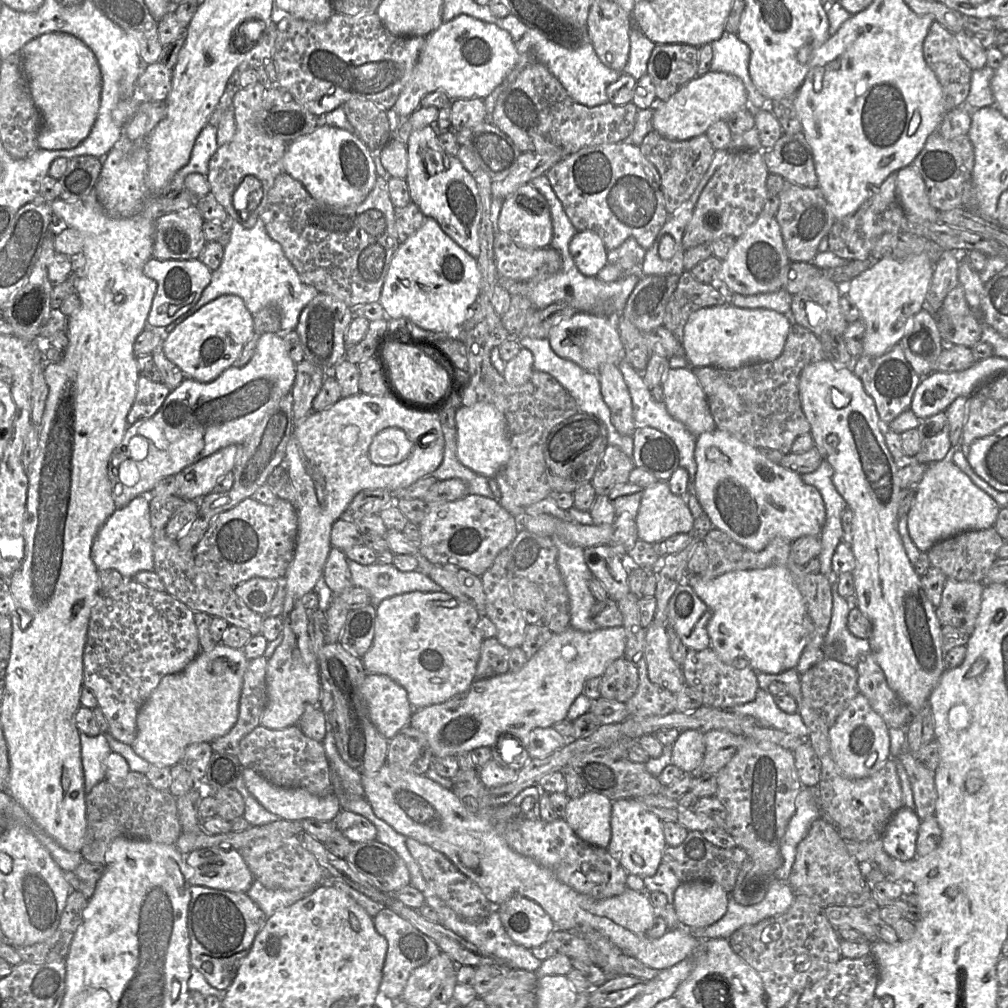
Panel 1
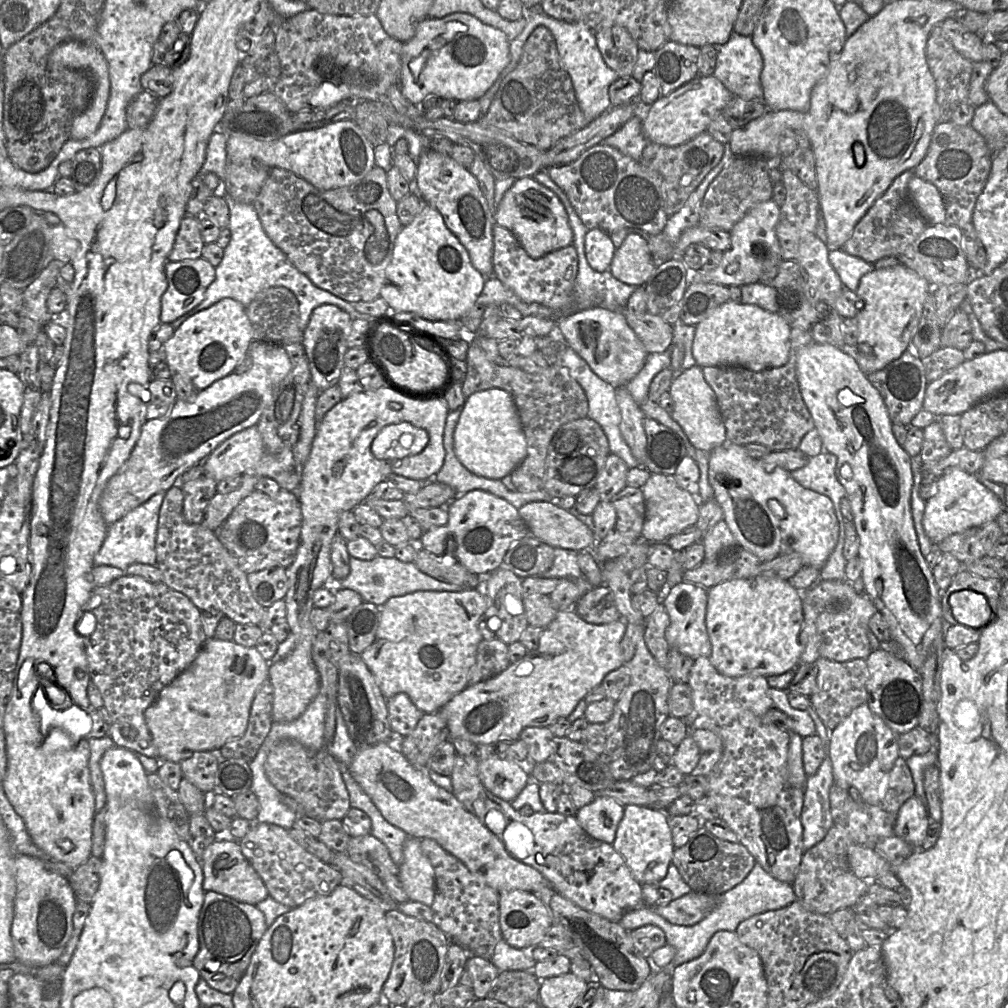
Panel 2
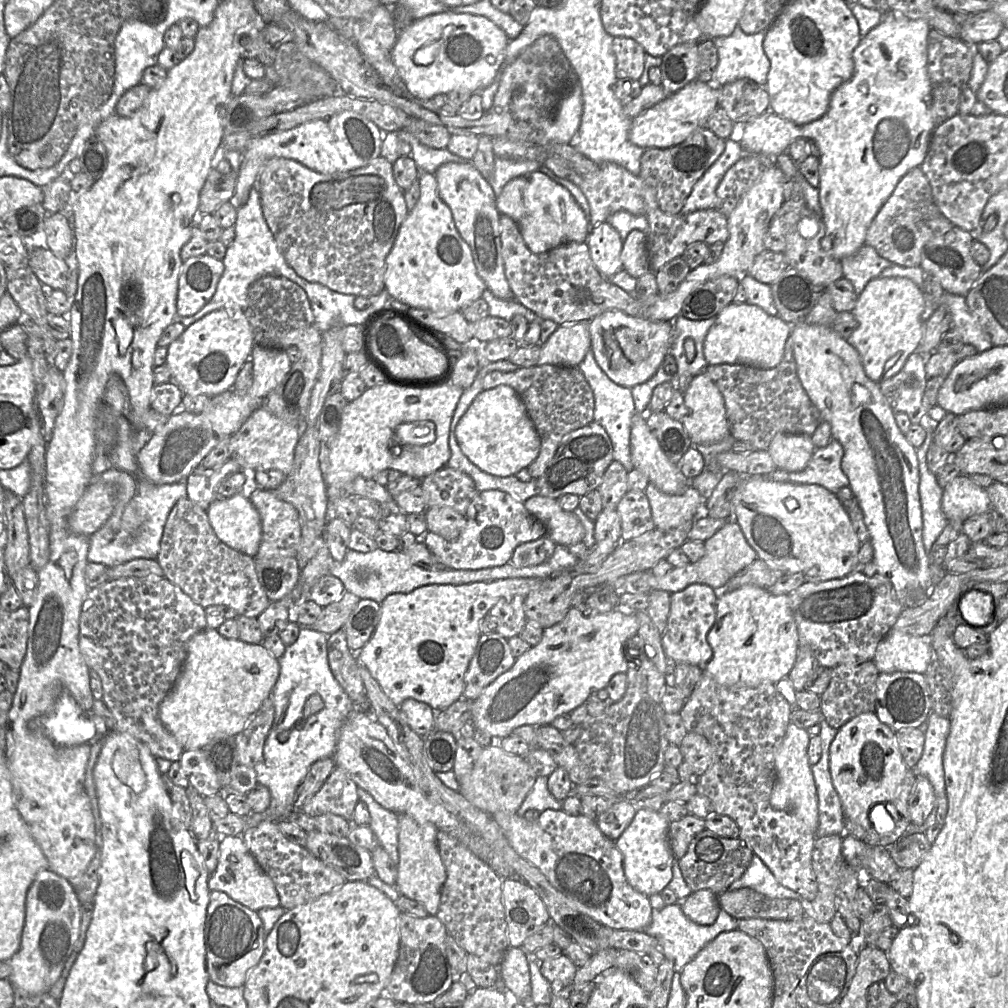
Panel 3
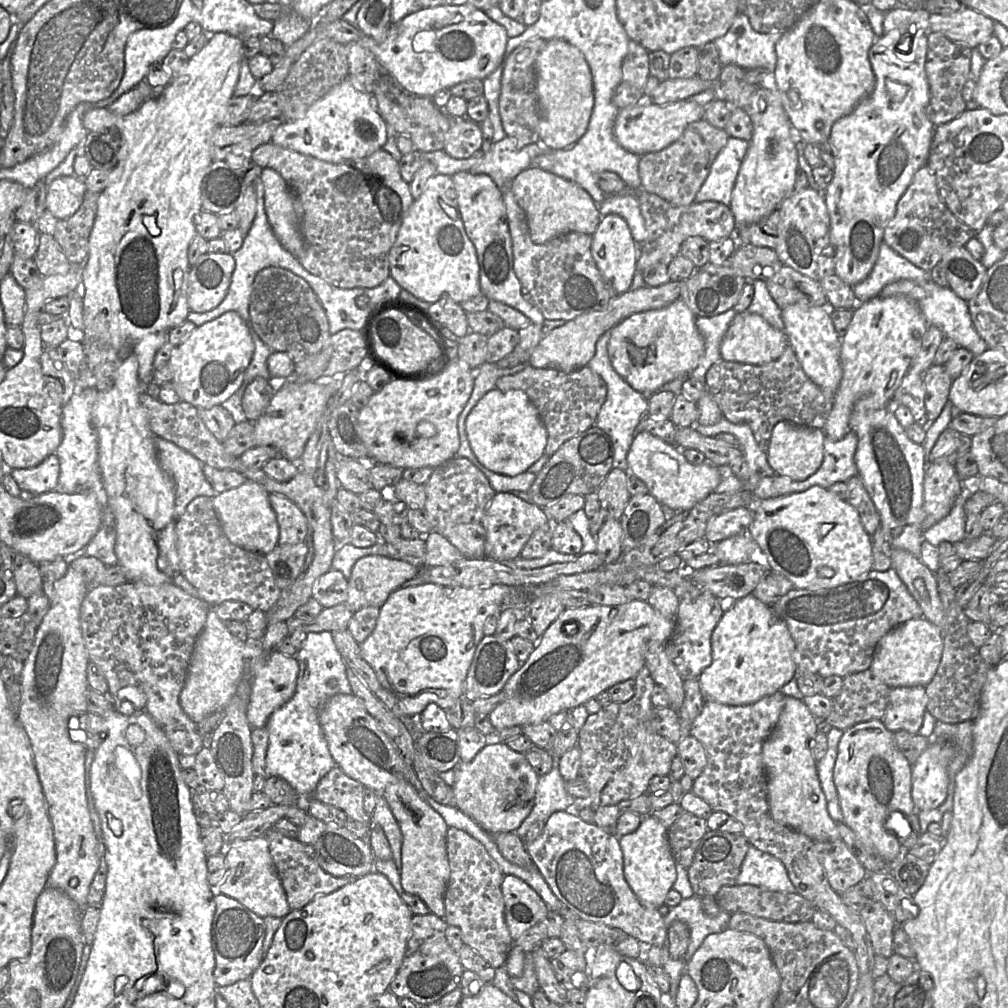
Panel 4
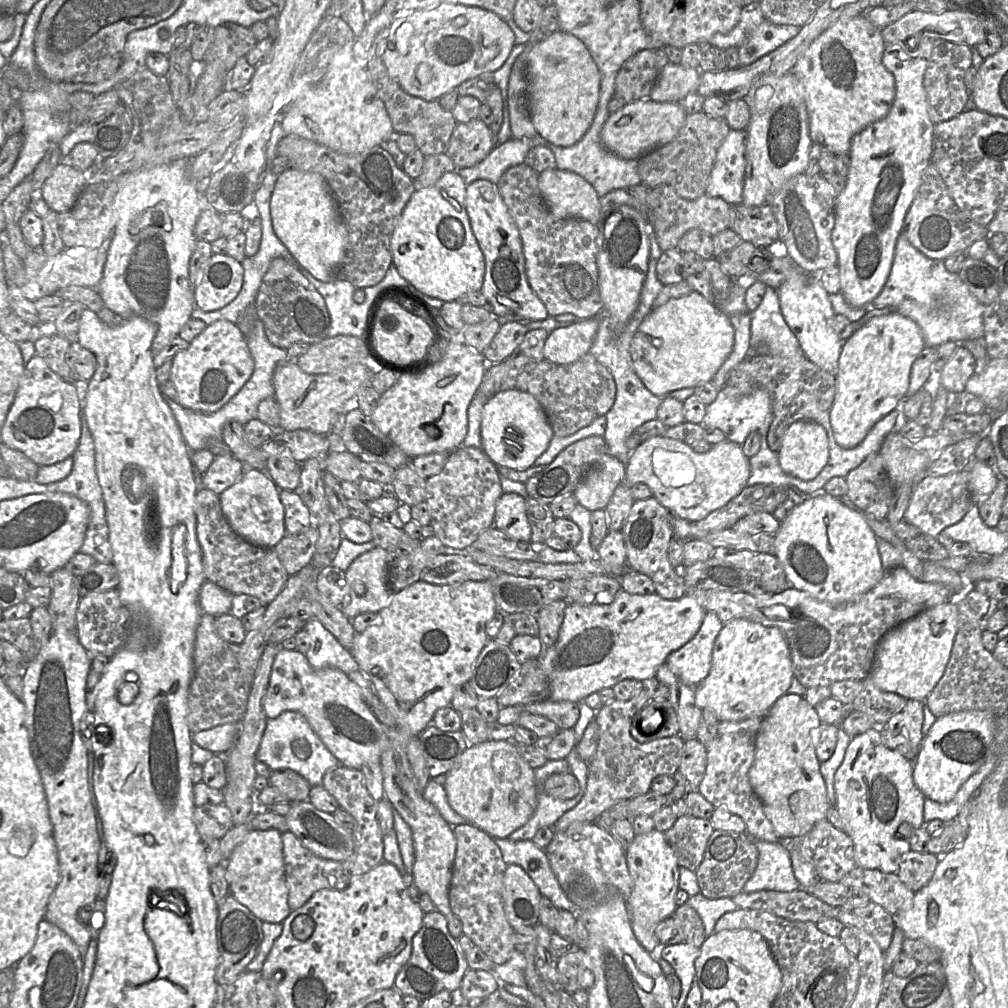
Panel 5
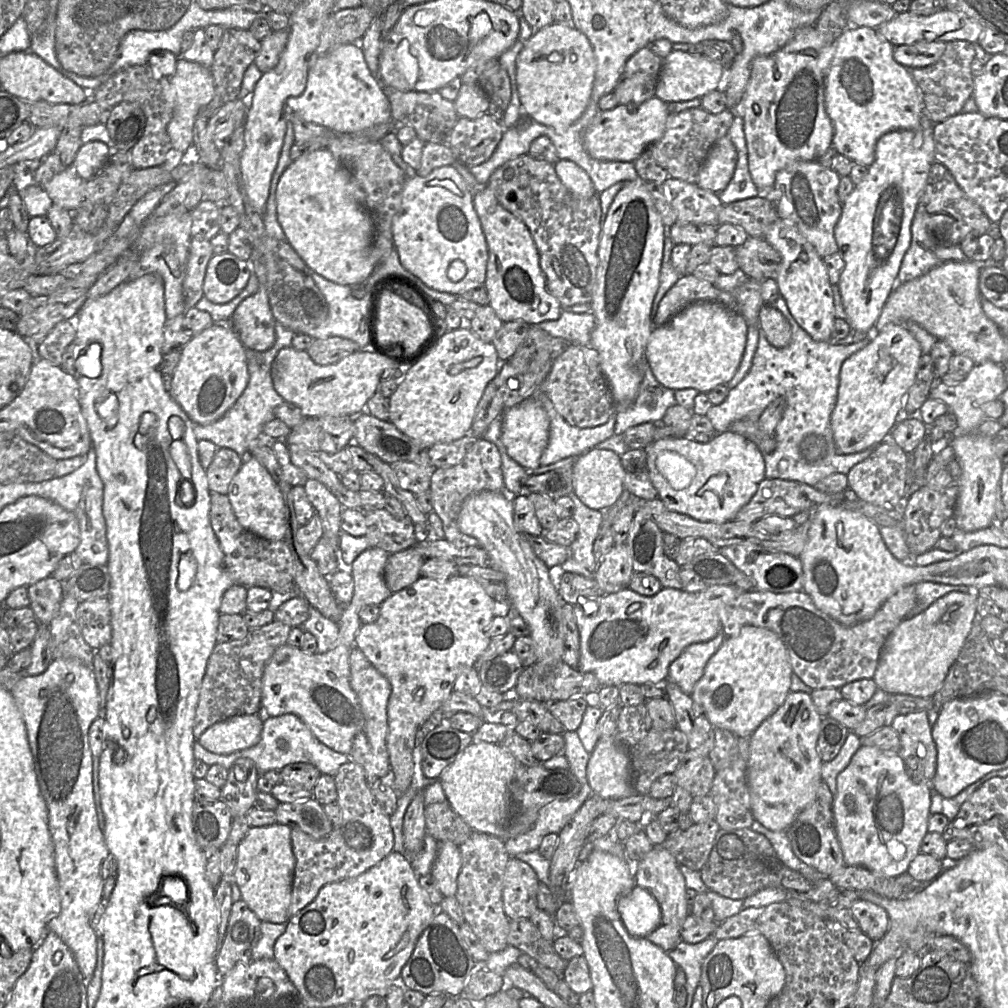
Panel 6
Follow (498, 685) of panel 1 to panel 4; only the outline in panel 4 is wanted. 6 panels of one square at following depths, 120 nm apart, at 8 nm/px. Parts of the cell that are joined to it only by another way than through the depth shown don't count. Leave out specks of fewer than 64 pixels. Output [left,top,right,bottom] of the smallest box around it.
[488,599,675,731]

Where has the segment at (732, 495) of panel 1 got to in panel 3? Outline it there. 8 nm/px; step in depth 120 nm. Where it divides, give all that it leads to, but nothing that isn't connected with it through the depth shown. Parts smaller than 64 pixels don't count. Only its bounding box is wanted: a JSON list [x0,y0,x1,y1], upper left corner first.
[732,476,863,582]

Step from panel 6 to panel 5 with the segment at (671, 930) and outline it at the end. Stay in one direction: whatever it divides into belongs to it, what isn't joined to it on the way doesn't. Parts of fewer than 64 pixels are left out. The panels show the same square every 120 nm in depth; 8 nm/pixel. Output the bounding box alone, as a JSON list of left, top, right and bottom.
[625,829,680,952]

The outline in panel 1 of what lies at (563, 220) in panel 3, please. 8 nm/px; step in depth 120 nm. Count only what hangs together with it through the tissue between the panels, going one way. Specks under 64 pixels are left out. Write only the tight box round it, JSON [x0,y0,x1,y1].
[497,183,553,249]

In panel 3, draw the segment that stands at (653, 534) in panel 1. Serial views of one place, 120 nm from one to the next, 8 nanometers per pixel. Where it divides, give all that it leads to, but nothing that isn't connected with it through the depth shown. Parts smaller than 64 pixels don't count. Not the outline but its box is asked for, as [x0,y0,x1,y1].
[645,482,704,530]

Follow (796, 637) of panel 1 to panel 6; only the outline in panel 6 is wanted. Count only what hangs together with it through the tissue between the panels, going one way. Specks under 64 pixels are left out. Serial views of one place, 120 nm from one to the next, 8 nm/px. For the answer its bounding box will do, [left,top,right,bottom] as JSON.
[693,625,793,737]

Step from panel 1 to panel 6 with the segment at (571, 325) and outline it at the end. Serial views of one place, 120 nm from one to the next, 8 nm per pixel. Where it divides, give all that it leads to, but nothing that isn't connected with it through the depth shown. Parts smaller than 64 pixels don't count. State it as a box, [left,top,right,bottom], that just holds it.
[645,302,747,393]

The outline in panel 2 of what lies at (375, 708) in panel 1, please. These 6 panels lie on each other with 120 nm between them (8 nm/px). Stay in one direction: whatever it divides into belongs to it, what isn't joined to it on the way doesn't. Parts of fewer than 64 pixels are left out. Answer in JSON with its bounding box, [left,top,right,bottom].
[387,693,424,737]

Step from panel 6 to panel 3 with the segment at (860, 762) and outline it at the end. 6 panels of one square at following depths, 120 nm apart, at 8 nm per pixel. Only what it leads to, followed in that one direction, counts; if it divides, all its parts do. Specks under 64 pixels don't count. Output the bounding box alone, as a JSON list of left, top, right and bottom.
[829,712,908,829]

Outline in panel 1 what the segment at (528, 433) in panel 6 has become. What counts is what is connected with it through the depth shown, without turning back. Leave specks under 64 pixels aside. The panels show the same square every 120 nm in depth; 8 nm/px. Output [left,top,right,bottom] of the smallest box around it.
[455,402,510,478]

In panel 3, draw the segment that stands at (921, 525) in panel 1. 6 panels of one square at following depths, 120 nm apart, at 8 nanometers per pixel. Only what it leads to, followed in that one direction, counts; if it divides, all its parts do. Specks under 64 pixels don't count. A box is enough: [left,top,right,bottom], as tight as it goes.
[941,475,993,522]

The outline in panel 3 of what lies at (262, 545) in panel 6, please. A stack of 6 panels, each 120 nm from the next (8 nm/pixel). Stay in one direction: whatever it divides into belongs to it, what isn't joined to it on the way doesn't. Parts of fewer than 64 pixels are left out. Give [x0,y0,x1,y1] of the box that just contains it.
[157,497,271,617]

